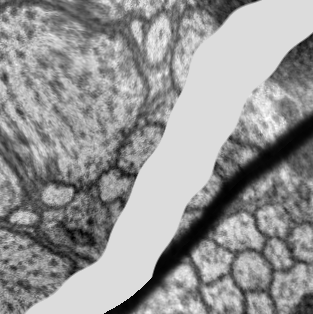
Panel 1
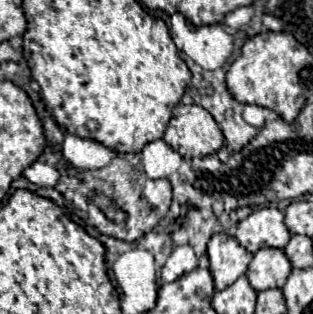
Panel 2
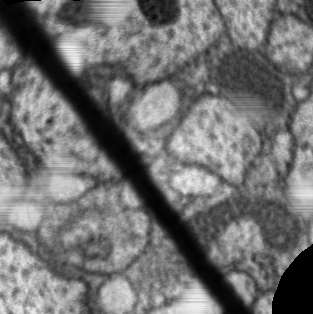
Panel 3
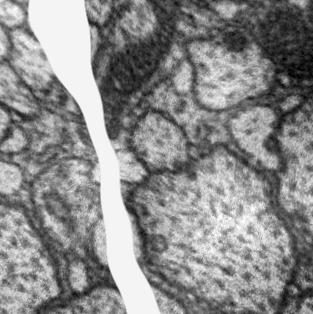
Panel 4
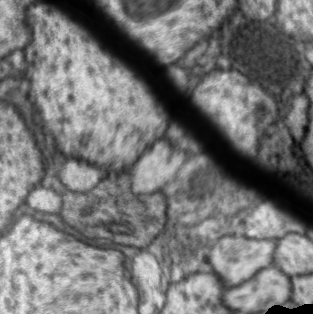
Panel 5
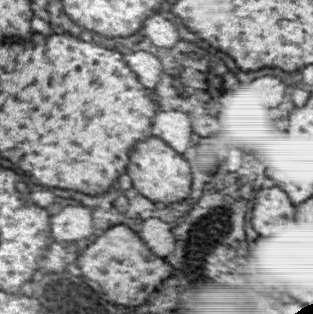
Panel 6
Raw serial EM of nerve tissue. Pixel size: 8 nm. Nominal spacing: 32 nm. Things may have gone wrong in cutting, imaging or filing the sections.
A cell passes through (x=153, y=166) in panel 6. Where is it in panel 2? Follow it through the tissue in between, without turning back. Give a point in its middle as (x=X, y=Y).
(x=193, y=132)

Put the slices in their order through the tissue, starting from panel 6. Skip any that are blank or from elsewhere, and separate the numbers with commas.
6, 3, 5, 1, 4, 2

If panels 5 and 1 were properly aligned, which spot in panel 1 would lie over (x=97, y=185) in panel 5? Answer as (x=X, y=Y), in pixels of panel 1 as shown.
(x=74, y=198)

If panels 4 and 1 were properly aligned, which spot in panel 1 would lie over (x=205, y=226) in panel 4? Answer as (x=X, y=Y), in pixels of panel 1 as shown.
(x=64, y=116)

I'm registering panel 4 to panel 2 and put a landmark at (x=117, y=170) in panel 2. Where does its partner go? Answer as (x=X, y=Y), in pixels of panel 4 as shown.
(x=94, y=210)

